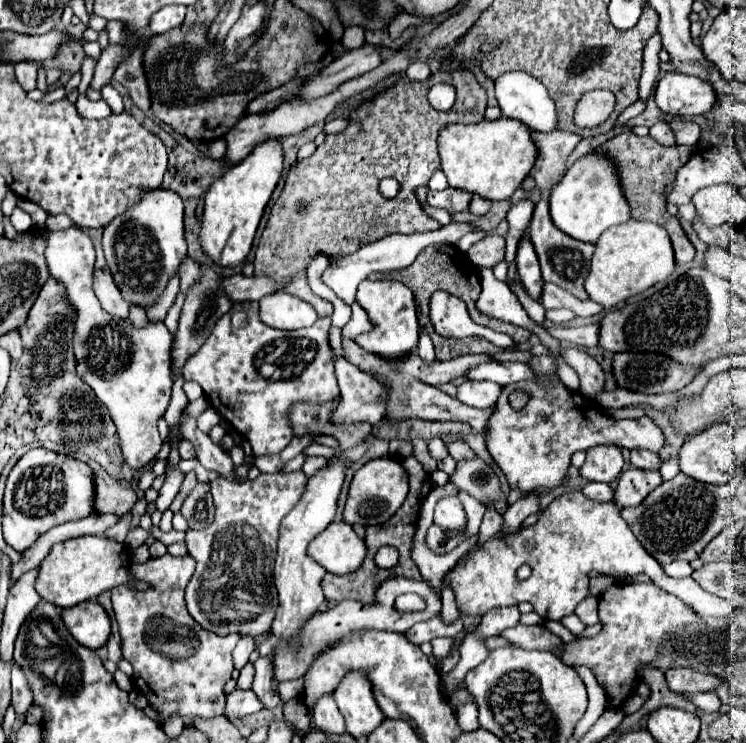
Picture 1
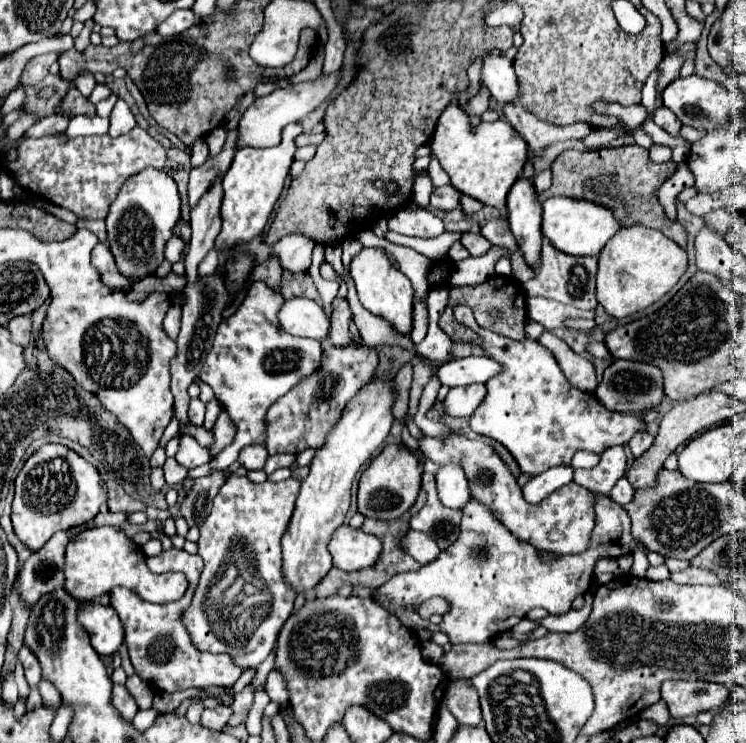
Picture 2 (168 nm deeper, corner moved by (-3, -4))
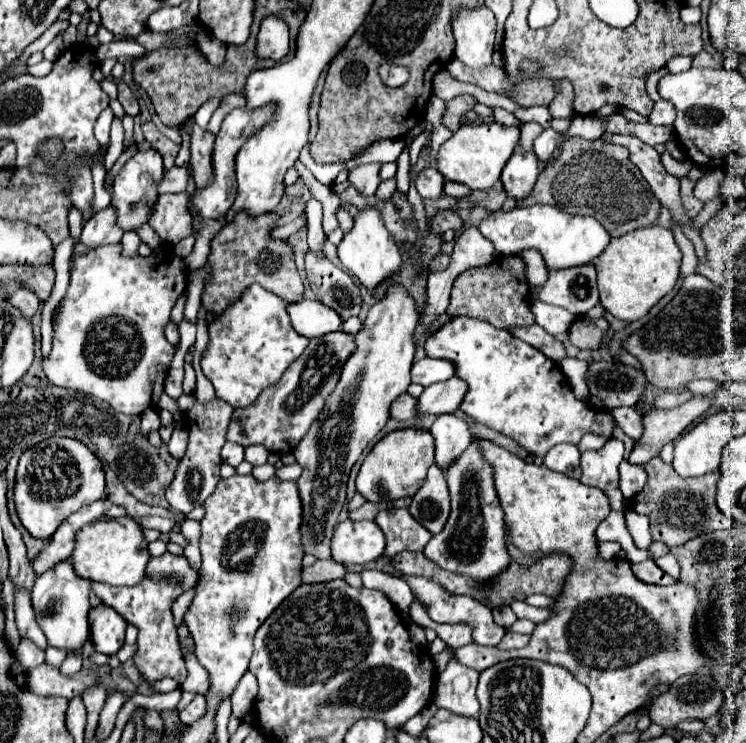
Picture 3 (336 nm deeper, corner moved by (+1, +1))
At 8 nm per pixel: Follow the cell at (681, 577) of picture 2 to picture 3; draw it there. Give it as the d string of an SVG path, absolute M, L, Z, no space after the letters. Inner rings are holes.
M668 553L668 555L664 555L664 557L658 557L658 559L654 559L670 577L674 577L674 579L678 579L680 577L680 563L678 563L678 559L672 555L672 553Z

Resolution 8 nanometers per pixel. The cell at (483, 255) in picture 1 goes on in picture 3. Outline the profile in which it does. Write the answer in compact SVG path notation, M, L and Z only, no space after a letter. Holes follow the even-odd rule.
M446 209L446 211L438 211L432 219L430 219L430 225L432 225L432 229L436 231L436 233L446 233L446 231L454 231L454 233L458 233L458 231L462 231L464 229L464 221L452 211L452 209Z

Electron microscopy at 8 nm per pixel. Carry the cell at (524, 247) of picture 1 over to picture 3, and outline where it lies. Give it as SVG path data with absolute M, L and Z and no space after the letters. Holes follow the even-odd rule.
M516 151L502 171L504 191L508 193L508 197L514 197L516 201L526 199L536 185L538 173L540 173L540 165L536 155Z

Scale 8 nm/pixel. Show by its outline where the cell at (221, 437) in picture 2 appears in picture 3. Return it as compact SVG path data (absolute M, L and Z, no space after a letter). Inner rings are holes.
M214 399L206 405L194 403L194 407L186 411L186 427L190 429L190 443L184 459L178 463L174 481L166 489L166 501L170 503L172 509L186 515L194 507L202 505L204 499L216 489L220 481L220 465L222 465L220 449L226 443L226 431L228 431L232 413L234 413L234 407L220 399Z

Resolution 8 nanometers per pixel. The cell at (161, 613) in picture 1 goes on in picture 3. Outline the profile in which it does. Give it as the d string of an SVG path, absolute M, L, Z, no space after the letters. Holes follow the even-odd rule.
M164 553L160 557L150 557L148 561L148 579L134 587L114 587L114 585L104 585L104 583L92 583L94 593L104 605L110 605L116 609L128 623L138 627L138 651L134 653L134 663L138 671L142 673L144 679L162 679L162 677L172 677L178 683L184 683L188 671L184 667L184 657L178 645L178 635L174 627L174 615L172 615L172 603L186 593L188 589L198 585L198 571L190 567L188 559L184 555L172 555ZM164 575L178 575L182 579L182 585L176 583L162 583Z

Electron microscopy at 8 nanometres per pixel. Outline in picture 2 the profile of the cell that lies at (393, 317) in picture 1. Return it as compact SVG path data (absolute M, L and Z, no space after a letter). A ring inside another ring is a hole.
M362 248L350 262L350 276L356 282L360 302L372 314L380 314L402 334L412 330L412 298L414 288L410 280L400 272L398 264L388 258L384 248Z

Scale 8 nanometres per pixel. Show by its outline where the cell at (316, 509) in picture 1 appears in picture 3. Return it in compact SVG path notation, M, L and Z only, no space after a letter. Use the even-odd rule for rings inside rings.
M392 285L386 299L368 311L362 329L356 333L356 355L344 365L340 383L328 397L320 419L312 423L308 435L294 449L294 457L304 469L298 479L298 491L304 507L300 537L306 555L314 555L316 559L330 557L332 531L346 501L348 473L390 419L392 401L408 391L410 367L416 351L412 343L416 323L418 313L414 309L414 299L402 287Z

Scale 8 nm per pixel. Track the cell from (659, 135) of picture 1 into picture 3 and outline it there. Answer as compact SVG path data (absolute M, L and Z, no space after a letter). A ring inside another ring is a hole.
M664 151L662 155L660 155L660 161L662 161L662 165L664 165L664 169L670 173L670 175L676 175L676 177L684 177L688 171L690 171L690 163L678 163L668 151Z

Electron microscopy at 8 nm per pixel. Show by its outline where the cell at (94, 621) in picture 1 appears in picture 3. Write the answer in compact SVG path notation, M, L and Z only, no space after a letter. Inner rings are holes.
M104 603L90 609L88 621L90 621L90 639L94 643L94 649L98 653L114 655L124 643L124 631L128 623L112 607Z

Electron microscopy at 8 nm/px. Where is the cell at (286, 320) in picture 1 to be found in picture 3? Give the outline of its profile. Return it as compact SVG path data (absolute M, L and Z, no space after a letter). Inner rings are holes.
M300 299L296 303L288 303L286 311L294 331L308 339L332 333L342 325L342 319L336 315L336 311L324 307L324 303L318 299Z

